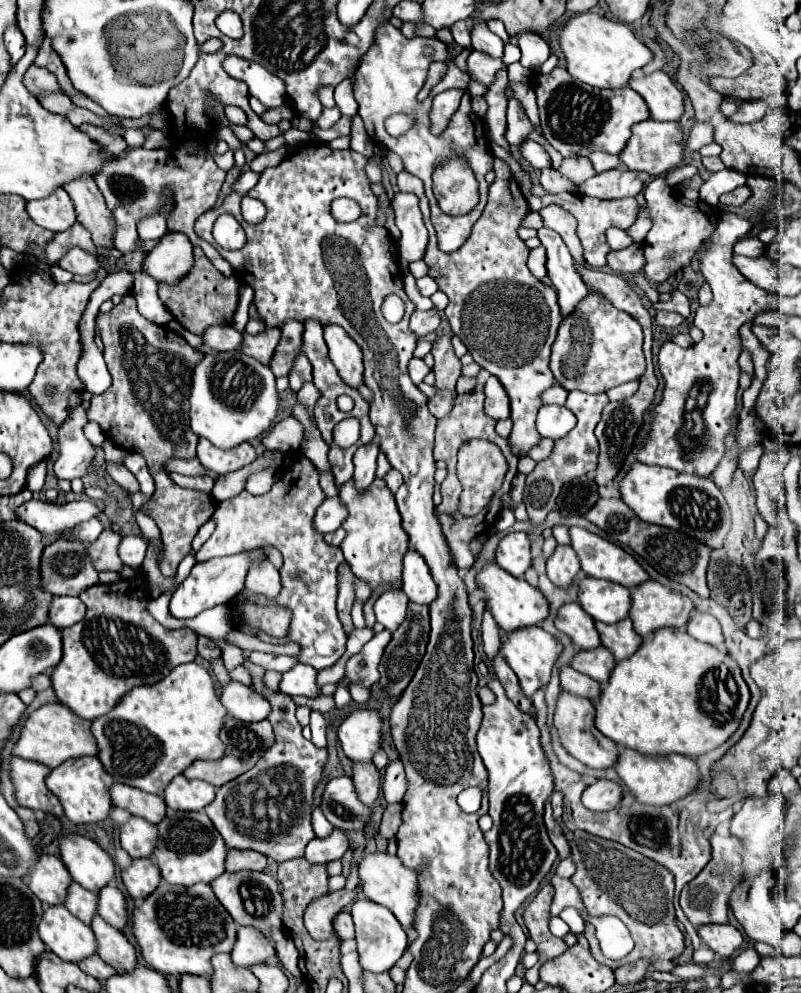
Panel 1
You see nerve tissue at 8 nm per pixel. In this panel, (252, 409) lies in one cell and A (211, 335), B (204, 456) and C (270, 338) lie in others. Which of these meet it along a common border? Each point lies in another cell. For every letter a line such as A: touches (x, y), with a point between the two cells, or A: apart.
A: touches (229, 350)
B: touches (222, 447)
C: touches (253, 358)

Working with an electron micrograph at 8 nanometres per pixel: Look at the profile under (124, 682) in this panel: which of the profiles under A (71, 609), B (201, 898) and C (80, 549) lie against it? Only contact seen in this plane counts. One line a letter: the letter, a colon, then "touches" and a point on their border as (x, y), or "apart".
A: touches (80, 619)
B: apart
C: touches (88, 587)

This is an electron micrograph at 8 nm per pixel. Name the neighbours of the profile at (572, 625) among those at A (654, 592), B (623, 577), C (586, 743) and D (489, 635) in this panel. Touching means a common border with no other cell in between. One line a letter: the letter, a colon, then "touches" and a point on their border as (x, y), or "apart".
A: apart
B: apart
C: apart
D: apart

